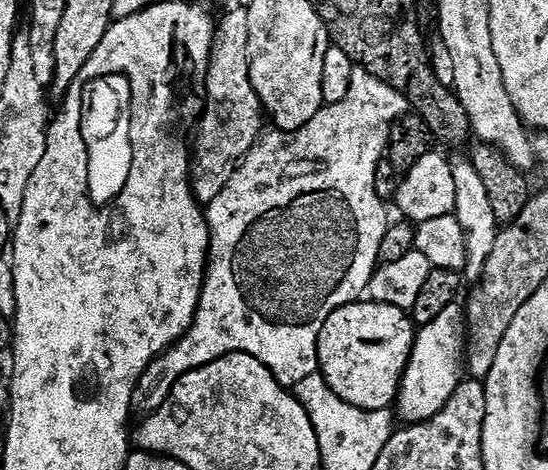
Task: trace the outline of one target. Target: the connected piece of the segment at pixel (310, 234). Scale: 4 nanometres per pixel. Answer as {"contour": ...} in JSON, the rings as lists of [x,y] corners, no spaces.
{"contour":[[[357,78],[354,79],[353,89],[347,94],[347,98],[343,98],[343,102],[322,107],[321,112],[315,114],[315,118],[311,118],[311,122],[307,122],[305,128],[300,128],[288,138],[279,138],[278,133],[273,130],[266,131],[262,135],[255,147],[247,153],[244,162],[238,166],[231,182],[227,182],[223,194],[219,194],[219,198],[215,198],[215,202],[207,205],[209,263],[205,270],[205,285],[201,291],[201,302],[197,307],[193,324],[189,327],[189,333],[182,340],[178,340],[168,352],[154,360],[153,365],[142,374],[133,395],[133,407],[138,413],[140,411],[145,412],[144,414],[157,412],[165,405],[165,400],[173,391],[173,387],[187,373],[199,370],[224,356],[230,356],[232,352],[251,354],[251,358],[263,362],[267,366],[267,370],[271,370],[275,379],[284,388],[290,390],[296,389],[297,384],[303,382],[303,378],[319,371],[317,339],[327,322],[327,318],[331,318],[331,314],[335,314],[335,310],[339,310],[343,306],[358,303],[366,295],[373,273],[379,267],[377,262],[379,246],[387,234],[391,217],[385,213],[386,201],[381,200],[379,194],[375,194],[375,170],[379,166],[379,162],[386,159],[389,132],[393,129],[394,121],[402,115],[403,109],[401,107],[406,107],[406,104],[405,97],[400,96],[394,88],[388,88],[386,84],[372,78]]]}

